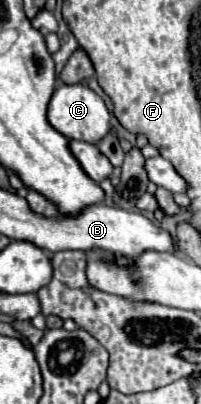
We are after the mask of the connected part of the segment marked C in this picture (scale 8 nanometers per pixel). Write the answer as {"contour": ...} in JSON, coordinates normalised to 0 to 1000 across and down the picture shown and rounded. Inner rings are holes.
{"contour":[[[299,210],[259,250],[239,260],[239,300],[269,319],[289,319],[338,344],[488,354],[547,329],[547,280],[527,270],[527,255],[428,210]]]}

